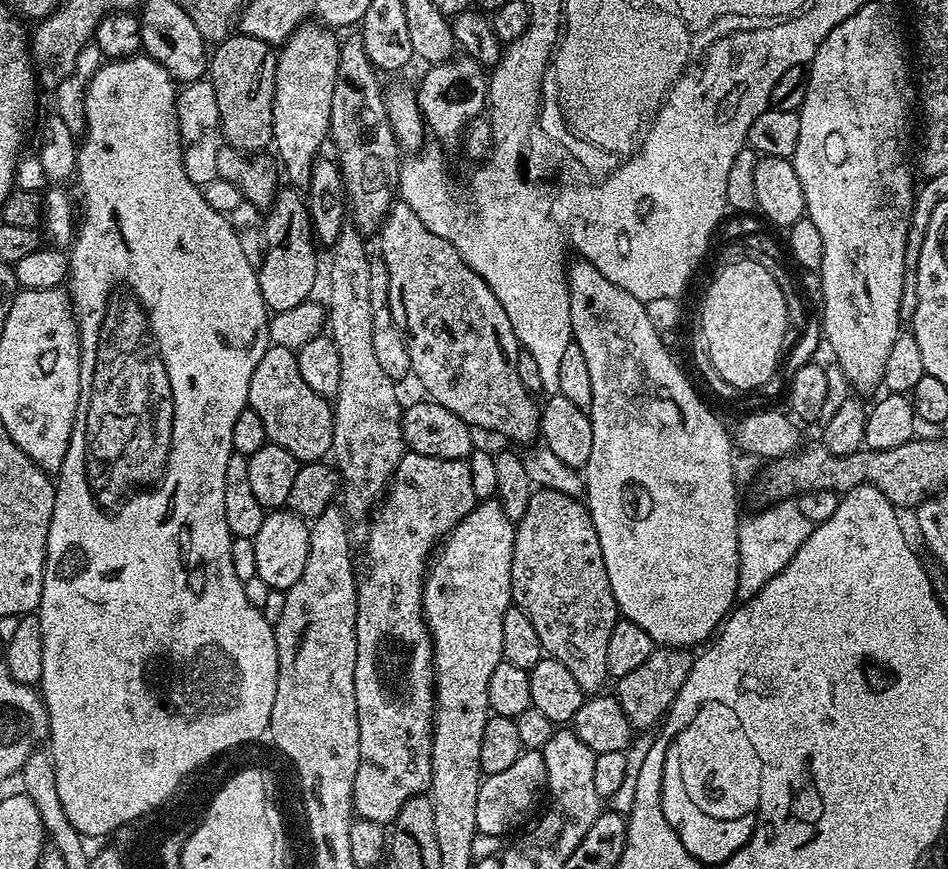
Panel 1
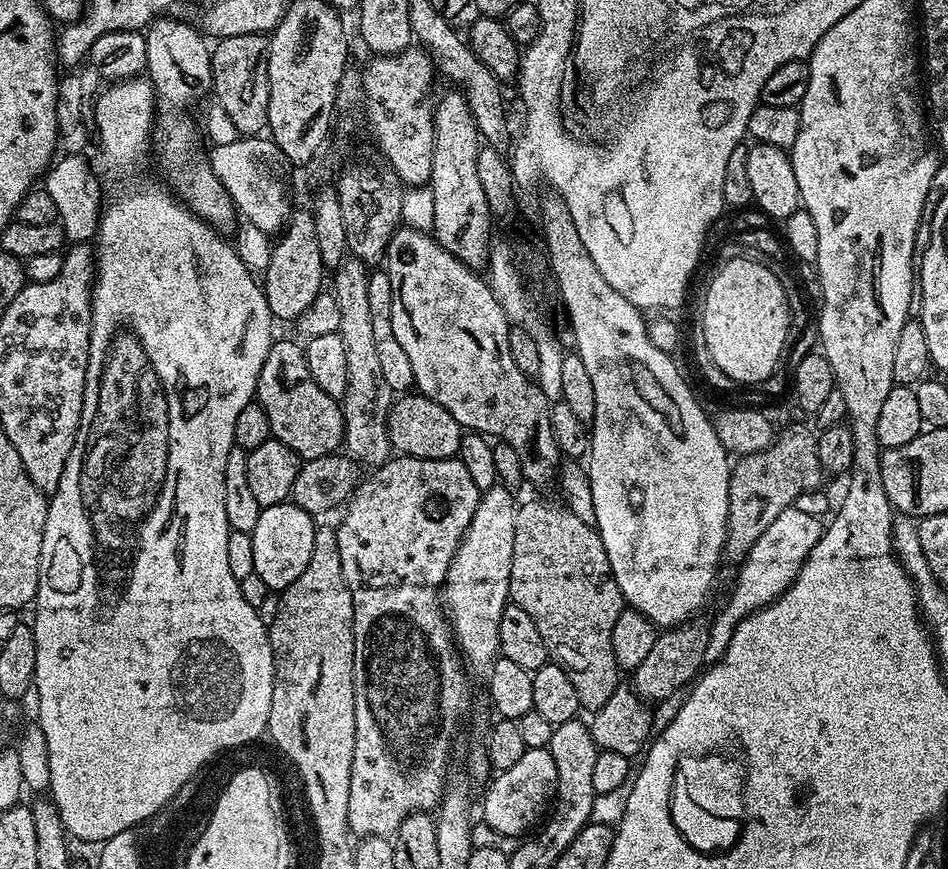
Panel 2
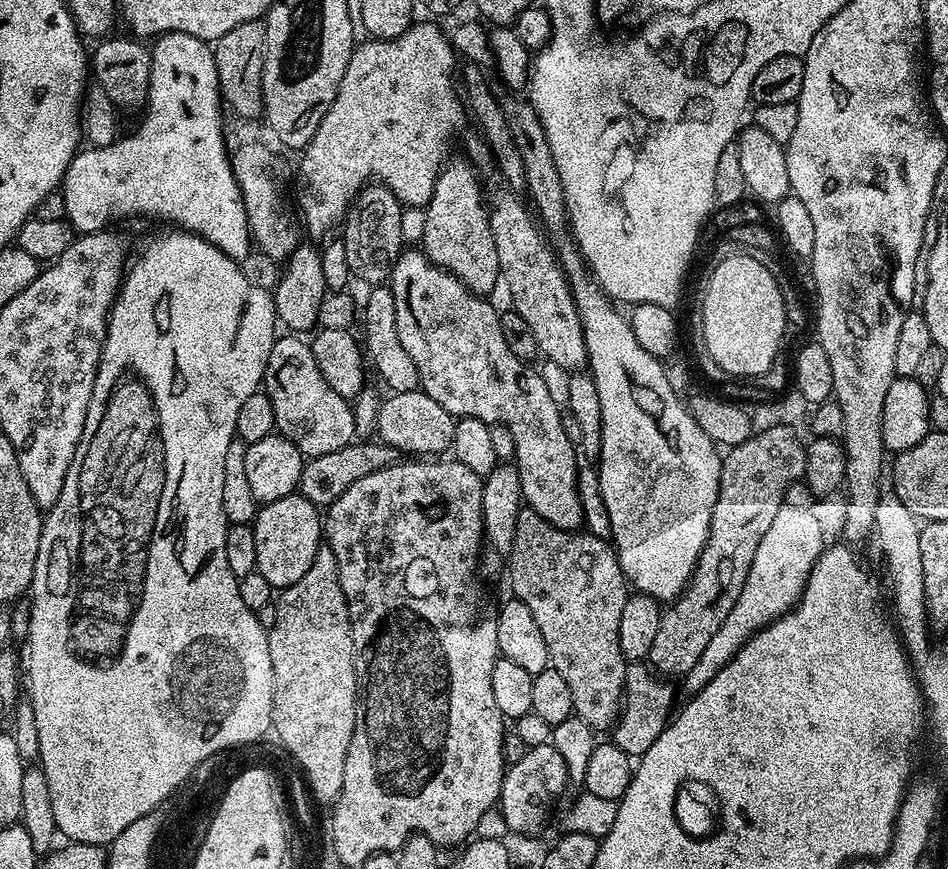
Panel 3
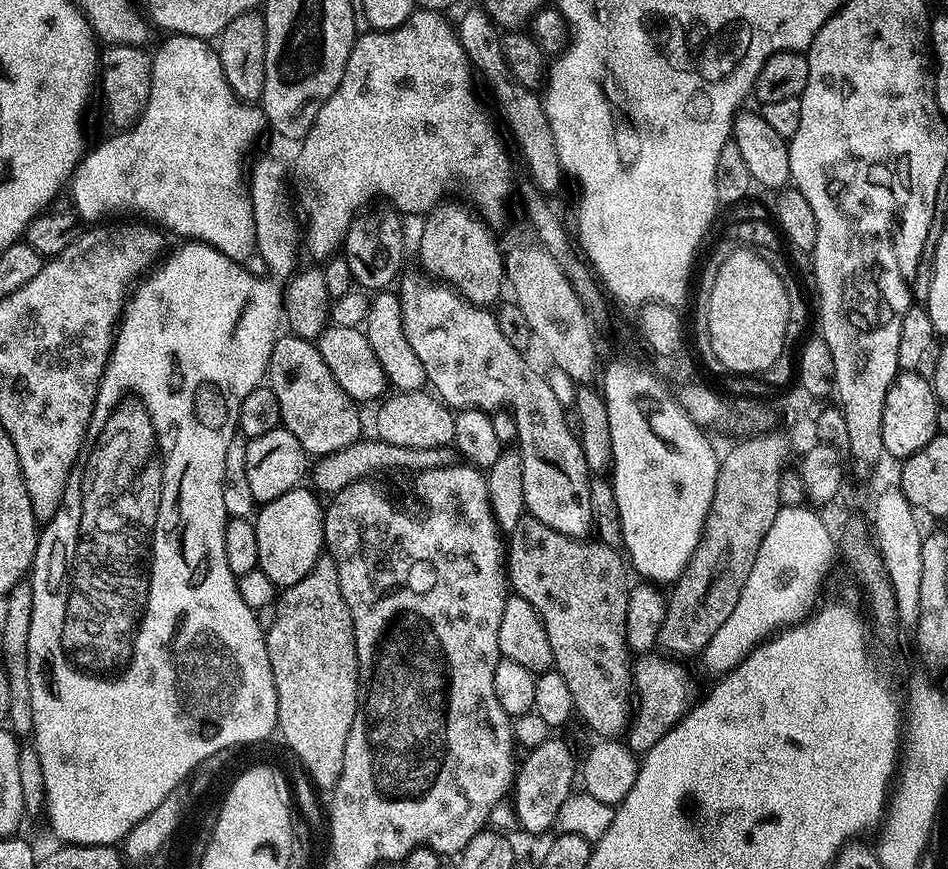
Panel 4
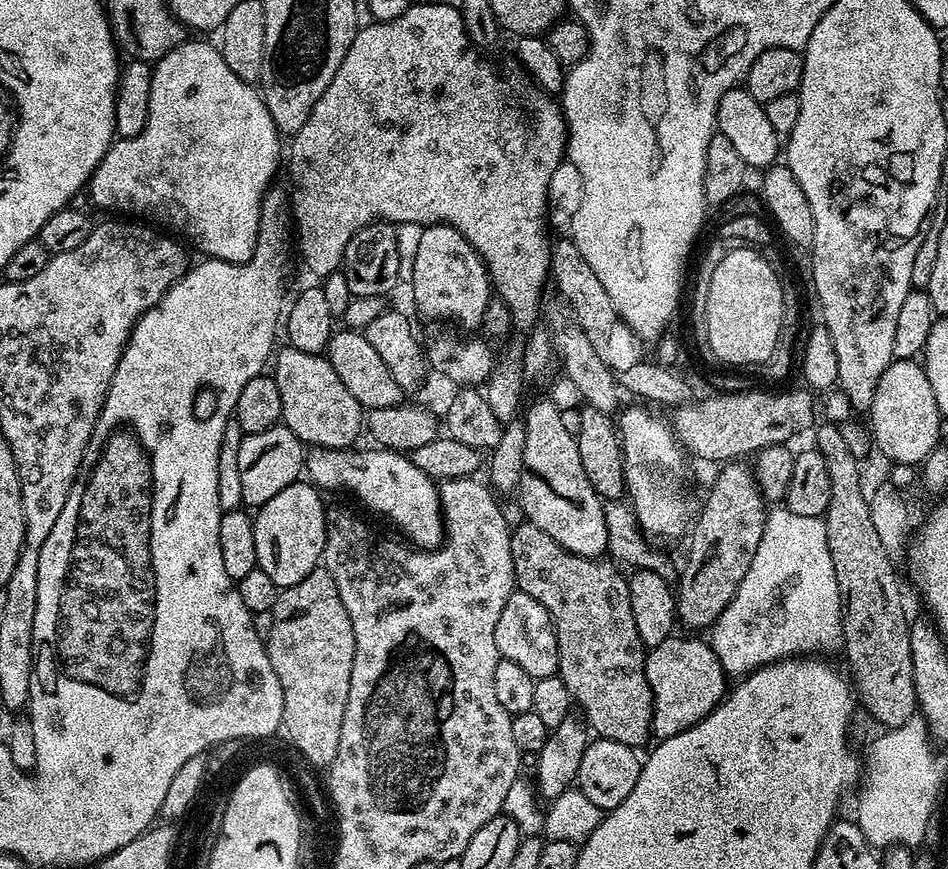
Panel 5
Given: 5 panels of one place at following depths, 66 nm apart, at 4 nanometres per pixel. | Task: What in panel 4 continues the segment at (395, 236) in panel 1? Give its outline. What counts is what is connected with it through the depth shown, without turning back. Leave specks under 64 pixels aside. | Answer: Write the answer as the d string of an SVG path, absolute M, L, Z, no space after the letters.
M446 286L432 287L436 288L412 288L402 296L406 338L426 370L431 391L453 409L481 408L489 414L501 409L508 400L507 407L518 422L516 440L522 458L522 490L527 515L538 518L538 522L546 522L546 526L567 536L587 537L594 528L592 480L577 433L568 429L568 420L564 417L565 405L554 398L554 390L550 390L547 379L543 375L539 376L520 357L523 356L521 349L506 342L502 330L498 330L495 315L487 307L468 303L458 292Z

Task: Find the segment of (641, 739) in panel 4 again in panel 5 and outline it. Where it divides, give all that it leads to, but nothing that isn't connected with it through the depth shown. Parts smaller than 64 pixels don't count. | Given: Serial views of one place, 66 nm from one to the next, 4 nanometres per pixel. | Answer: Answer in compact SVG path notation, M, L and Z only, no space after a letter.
M673 634L658 646L647 649L644 657L646 680L652 691L652 736L657 741L670 738L692 728L715 710L726 695L726 673L718 662L707 639L695 640L695 635Z

